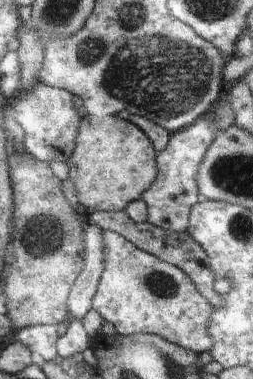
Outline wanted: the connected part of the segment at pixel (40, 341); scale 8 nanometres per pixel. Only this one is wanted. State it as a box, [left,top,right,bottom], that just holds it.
[19,325,62,362]

